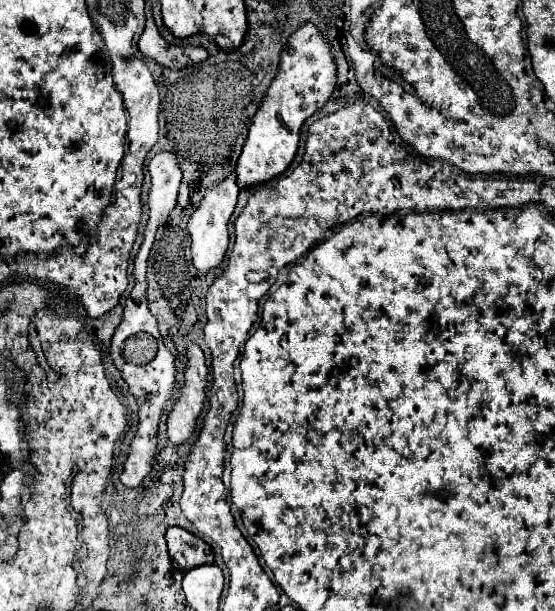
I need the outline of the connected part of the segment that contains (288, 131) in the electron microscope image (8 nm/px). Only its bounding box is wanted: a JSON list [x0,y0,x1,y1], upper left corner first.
[236,24,336,188]

